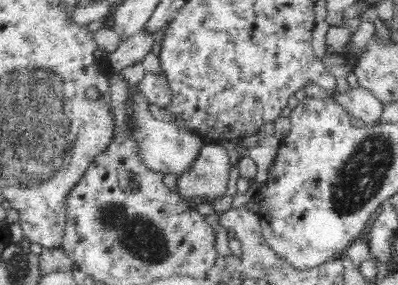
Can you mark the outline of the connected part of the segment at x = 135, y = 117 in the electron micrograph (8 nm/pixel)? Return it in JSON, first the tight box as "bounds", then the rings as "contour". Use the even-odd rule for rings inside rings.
{"bounds":[119,62,205,176],"contour":[[[141,62],[133,65],[126,66],[119,71],[123,80],[132,89],[128,96],[128,103],[126,110],[128,113],[128,136],[136,144],[139,158],[153,171],[161,173],[175,173],[181,176],[190,162],[197,156],[200,148],[204,145],[205,140],[198,136],[193,136],[188,131],[178,127],[173,122],[164,123],[153,116],[149,111],[150,102],[147,97],[143,96],[140,92],[135,90],[145,76],[144,67]]]}

